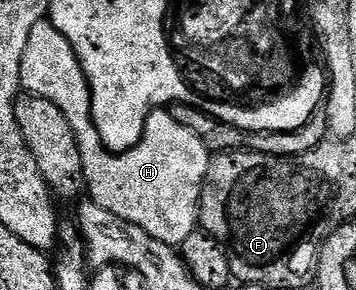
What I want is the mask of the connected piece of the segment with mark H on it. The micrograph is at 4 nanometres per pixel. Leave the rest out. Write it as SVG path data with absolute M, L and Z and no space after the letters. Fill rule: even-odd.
M48 18L31 26L27 50L23 50L21 86L28 95L47 98L47 102L59 106L59 110L63 110L63 118L71 122L71 130L75 130L75 142L79 142L79 154L83 158L87 196L92 203L103 206L103 210L111 210L111 214L119 214L119 218L127 222L135 222L139 230L147 230L151 238L159 238L159 242L164 244L180 246L198 227L197 207L201 205L201 187L209 169L211 153L197 135L187 130L187 126L179 126L179 122L175 122L172 111L153 111L145 123L143 138L129 152L108 152L99 138L99 130L95 130L89 83L79 58L71 42L67 42L67 38L55 30Z

